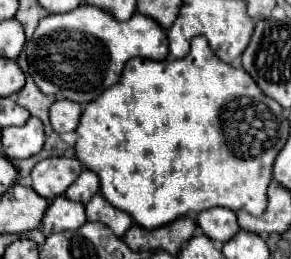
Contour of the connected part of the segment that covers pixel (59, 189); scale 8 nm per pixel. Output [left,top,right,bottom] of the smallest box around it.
[32,157,82,199]

